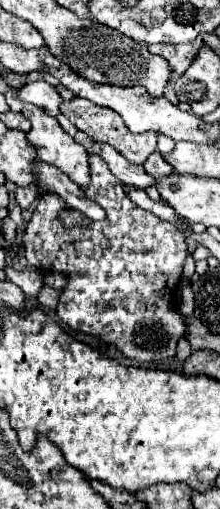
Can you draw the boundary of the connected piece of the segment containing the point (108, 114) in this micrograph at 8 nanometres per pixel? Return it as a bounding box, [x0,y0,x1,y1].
[61,97,157,165]

